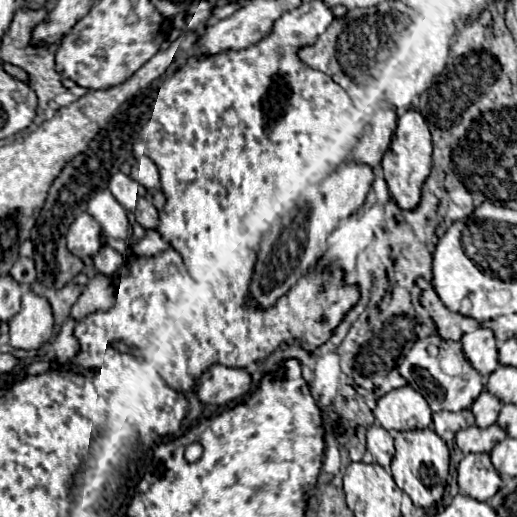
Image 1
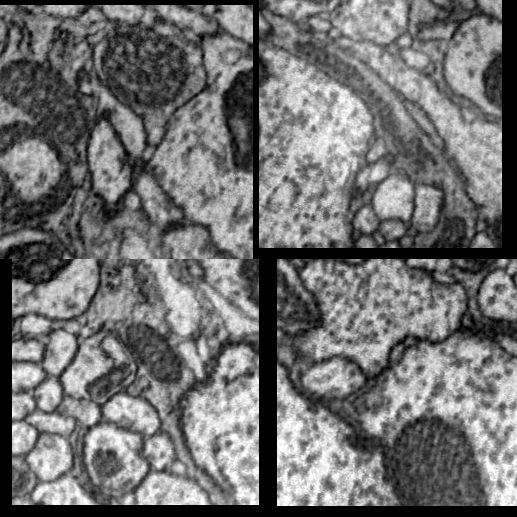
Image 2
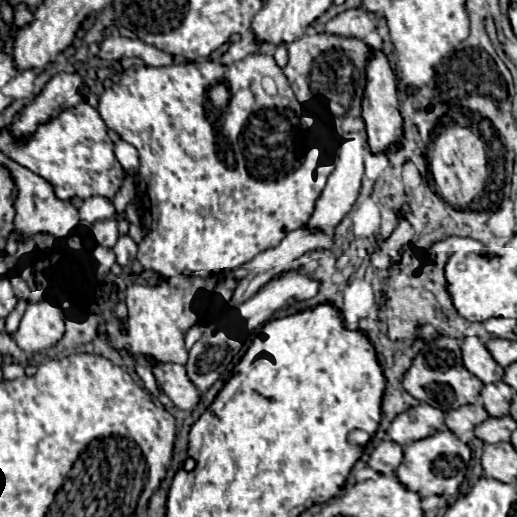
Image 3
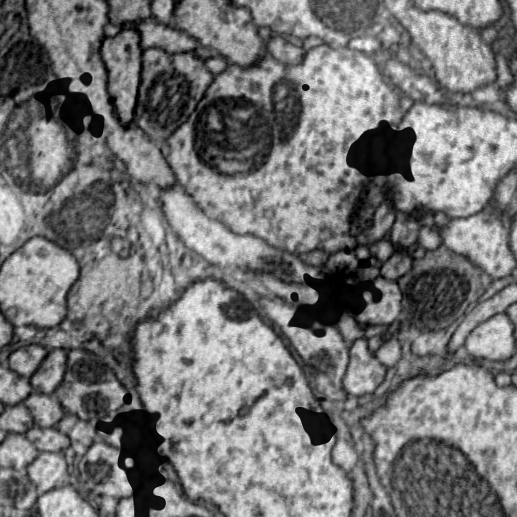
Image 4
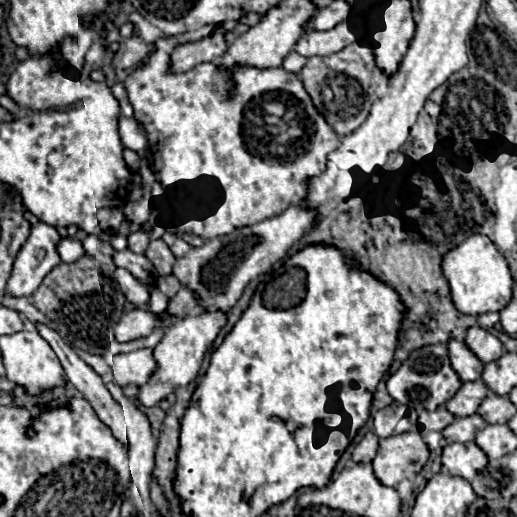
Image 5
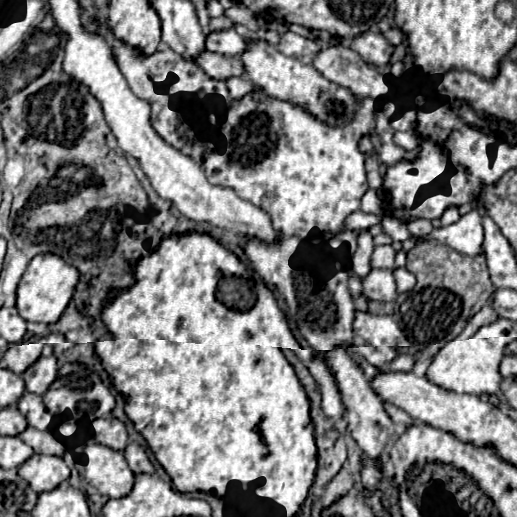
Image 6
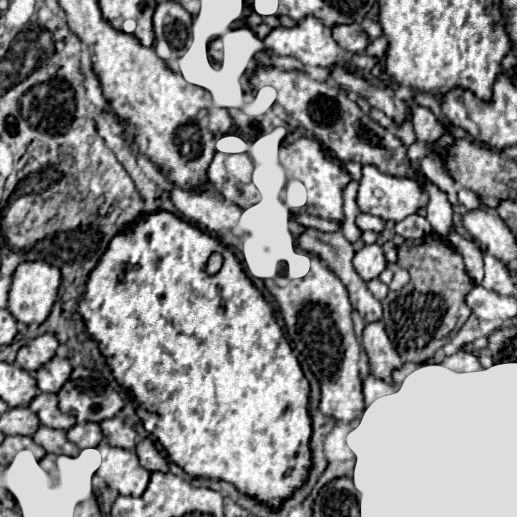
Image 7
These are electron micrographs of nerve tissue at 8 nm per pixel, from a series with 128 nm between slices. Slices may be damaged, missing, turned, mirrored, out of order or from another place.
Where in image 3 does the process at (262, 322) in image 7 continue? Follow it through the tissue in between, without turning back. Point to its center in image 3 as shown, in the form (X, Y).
(270, 443)

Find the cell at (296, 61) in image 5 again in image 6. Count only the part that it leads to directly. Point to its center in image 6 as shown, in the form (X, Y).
(237, 87)

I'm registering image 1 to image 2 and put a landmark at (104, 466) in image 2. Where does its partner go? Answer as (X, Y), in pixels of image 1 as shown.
(428, 476)

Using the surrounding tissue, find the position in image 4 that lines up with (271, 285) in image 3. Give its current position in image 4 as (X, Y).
(256, 281)

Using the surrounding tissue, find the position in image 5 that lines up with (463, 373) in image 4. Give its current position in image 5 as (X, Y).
(55, 384)

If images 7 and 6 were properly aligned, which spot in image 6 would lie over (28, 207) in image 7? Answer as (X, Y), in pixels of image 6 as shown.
(38, 206)

